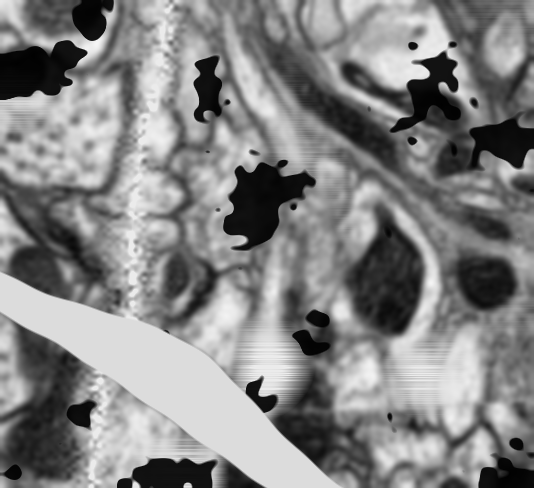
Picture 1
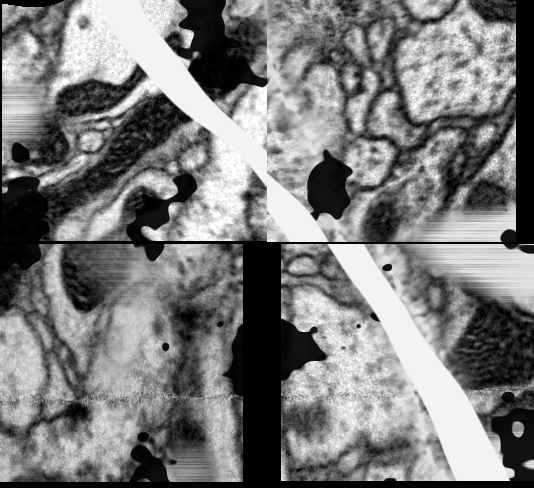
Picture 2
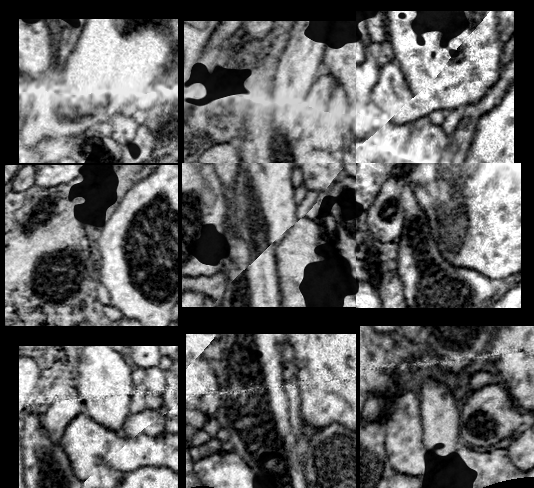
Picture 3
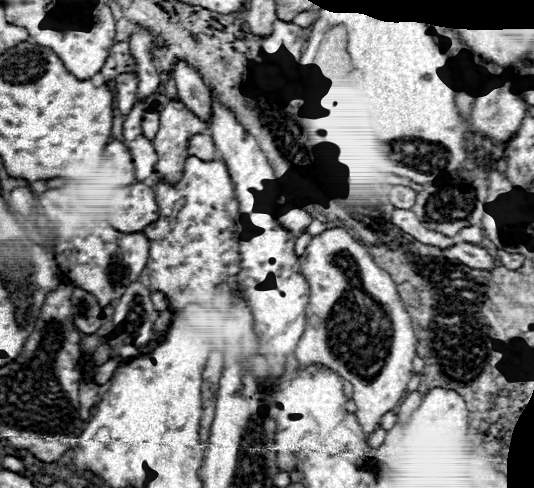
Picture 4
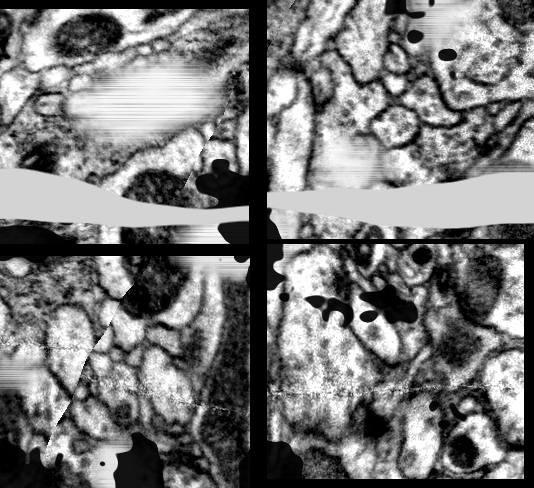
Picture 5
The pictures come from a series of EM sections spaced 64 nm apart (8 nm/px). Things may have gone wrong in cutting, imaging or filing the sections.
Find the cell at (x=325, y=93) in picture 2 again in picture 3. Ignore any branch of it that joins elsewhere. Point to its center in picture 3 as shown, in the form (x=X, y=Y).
(x=348, y=56)

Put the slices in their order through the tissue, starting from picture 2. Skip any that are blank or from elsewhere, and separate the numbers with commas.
2, 4, 1, 3, 5

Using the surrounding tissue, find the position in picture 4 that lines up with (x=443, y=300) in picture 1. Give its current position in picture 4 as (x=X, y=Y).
(x=413, y=367)

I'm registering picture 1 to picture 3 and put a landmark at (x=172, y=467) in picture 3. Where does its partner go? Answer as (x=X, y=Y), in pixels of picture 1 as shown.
(x=393, y=468)

